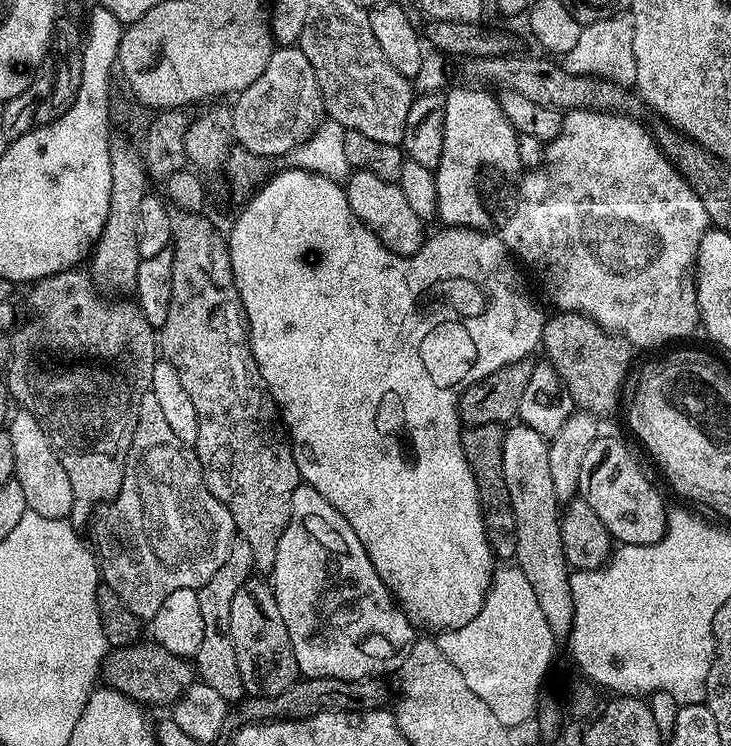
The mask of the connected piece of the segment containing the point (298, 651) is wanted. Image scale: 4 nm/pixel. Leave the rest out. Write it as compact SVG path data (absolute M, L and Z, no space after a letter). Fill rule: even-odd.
M301 482L292 495L290 518L282 530L282 538L278 538L278 552L274 554L270 583L274 598L278 602L278 610L282 610L282 622L286 622L286 634L290 634L294 662L298 662L301 677L342 678L343 680L365 680L371 676L380 678L385 675L383 672L395 673L406 658L407 652L411 650L414 641L414 634L412 634L414 625L408 620L408 615L392 599L392 593L388 591L382 578L378 578L378 570L374 570L362 542L358 542L358 534L350 530L350 522L346 522L346 518L342 518L342 514L338 514L338 510L334 510L334 506L330 506L330 502L326 502L326 498L322 498L322 494L318 494L318 490L314 490L309 484Z

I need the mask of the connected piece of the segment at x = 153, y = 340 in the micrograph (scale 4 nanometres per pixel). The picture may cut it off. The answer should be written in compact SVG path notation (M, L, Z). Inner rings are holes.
M80 271L47 276L27 289L32 317L11 333L12 353L6 373L9 397L15 403L17 400L23 411L34 414L54 454L58 454L66 478L70 478L70 490L74 490L70 520L76 526L87 525L97 508L115 500L120 493L142 398L152 391L152 375L158 359L157 329L146 322L139 304L128 298L109 298L87 271Z

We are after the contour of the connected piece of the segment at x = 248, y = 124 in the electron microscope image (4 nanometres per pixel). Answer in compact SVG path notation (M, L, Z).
M298 46L277 47L266 62L266 70L235 100L231 105L233 141L251 155L265 158L287 157L315 134L325 115L314 68Z

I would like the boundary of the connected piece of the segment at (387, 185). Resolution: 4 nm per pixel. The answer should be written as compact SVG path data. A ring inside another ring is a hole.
M353 171L343 185L346 198L350 202L350 210L358 214L358 218L371 232L390 250L399 256L412 256L424 245L426 239L425 221L406 202L399 183L386 182L386 178L377 178L369 172Z

